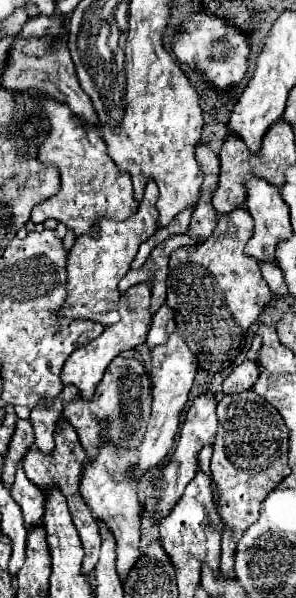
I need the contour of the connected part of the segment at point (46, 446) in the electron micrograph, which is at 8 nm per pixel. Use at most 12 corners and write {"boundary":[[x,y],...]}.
{"boundary":[[65,386],[51,406],[31,410],[35,446],[53,450],[53,430],[63,406],[79,396],[79,388]]}

